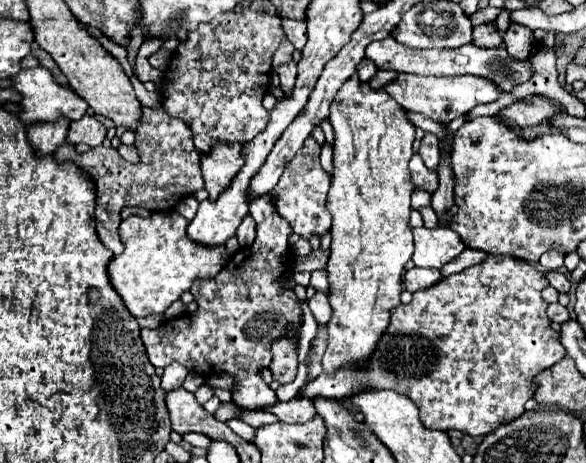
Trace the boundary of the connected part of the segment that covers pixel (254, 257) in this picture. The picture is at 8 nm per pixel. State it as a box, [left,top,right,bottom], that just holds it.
[142,192,302,408]

